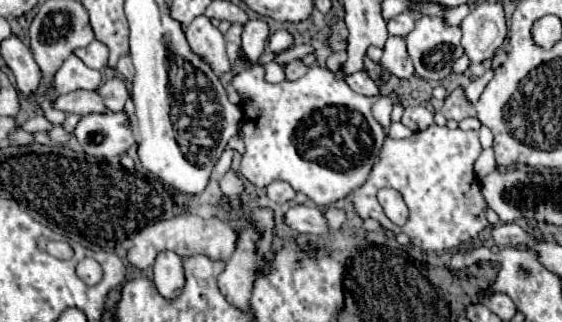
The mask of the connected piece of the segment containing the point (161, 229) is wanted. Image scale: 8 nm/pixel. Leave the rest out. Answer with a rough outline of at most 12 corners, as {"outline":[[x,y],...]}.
{"outline":[[197,214],[156,220],[135,234],[127,260],[181,258],[229,260],[239,230]]}

